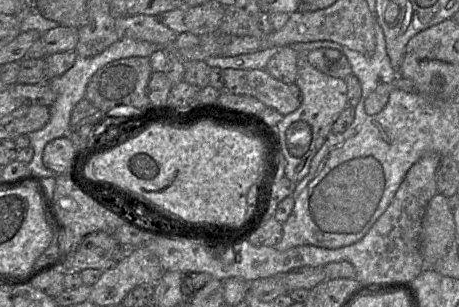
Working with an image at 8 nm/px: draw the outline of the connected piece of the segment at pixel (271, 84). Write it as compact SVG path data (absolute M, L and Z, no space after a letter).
M265 69L222 70L227 92L252 96L283 116L294 112L301 104L301 91L295 83L283 83Z

